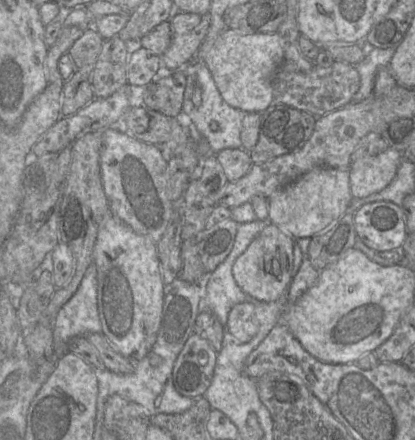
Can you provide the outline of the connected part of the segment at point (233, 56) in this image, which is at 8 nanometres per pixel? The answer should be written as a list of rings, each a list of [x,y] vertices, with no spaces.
[[[226,29],[203,61],[228,105],[246,113],[262,113],[273,102],[273,80],[285,61],[285,54],[278,32],[249,34],[239,29]]]

